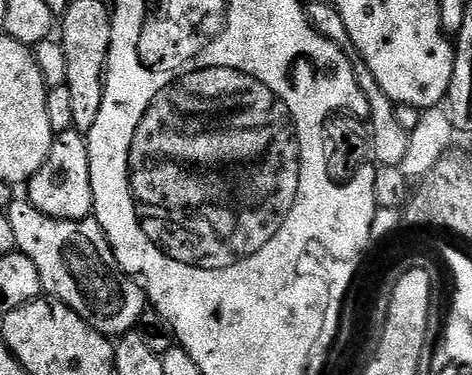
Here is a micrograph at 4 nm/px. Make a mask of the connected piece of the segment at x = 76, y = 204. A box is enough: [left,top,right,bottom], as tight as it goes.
[28,128,94,222]

